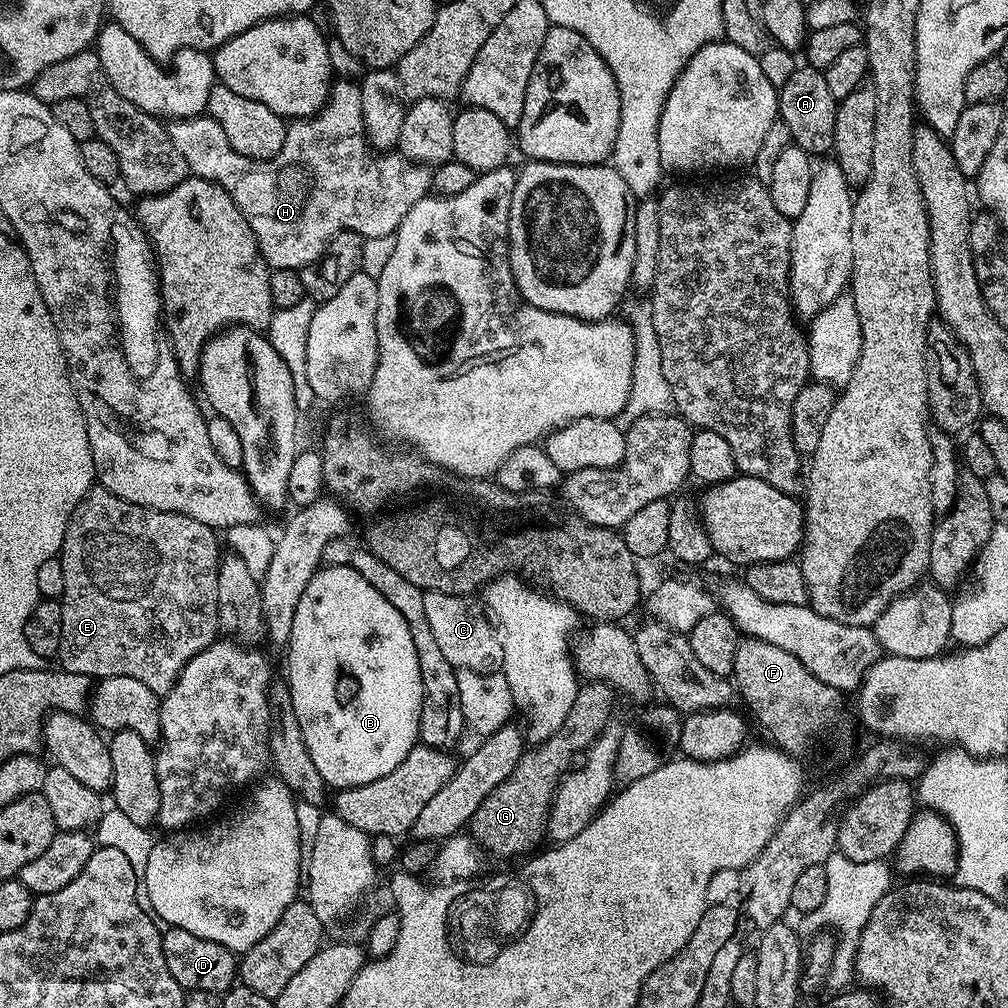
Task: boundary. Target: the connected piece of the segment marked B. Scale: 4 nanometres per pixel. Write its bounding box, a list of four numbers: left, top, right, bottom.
[286,565,422,789]

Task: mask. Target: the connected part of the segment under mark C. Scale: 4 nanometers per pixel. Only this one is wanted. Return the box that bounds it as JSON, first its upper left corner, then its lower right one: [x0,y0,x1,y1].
[424,592,504,672]

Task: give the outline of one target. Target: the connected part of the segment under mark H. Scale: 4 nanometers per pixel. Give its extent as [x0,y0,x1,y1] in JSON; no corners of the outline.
[167,79,433,270]

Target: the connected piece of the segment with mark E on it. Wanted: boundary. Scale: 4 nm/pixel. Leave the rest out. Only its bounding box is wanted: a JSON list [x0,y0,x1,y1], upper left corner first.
[58,486,222,692]

